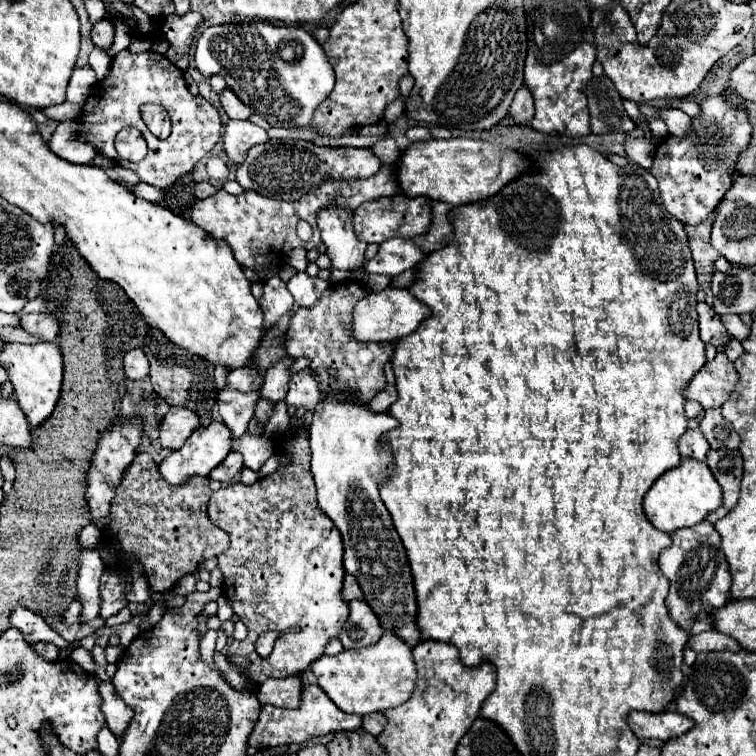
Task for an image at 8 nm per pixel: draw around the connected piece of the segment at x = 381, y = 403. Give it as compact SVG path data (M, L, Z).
M388 383L388 385L386 385L386 387L384 387L368 405L370 405L370 409L376 411L376 413L388 411L388 407L396 401L396 395L398 395L398 393L396 393L396 387Z

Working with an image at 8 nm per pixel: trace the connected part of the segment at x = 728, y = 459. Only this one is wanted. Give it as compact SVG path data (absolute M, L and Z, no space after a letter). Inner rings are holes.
M710 449L706 455L706 465L710 467L714 479L720 483L724 493L724 505L732 509L738 503L740 481L742 481L742 455L730 449Z

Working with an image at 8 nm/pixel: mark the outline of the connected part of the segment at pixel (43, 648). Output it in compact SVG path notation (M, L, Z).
M38 643L38 645L34 645L34 651L48 661L54 661L58 655L58 649L52 643Z

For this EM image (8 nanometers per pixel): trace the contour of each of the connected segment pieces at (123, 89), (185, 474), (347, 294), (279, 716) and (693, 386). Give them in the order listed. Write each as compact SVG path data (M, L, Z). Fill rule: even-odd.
M128 49L120 51L114 57L114 63L110 67L110 75L96 85L94 95L88 97L88 103L78 117L78 121L86 129L86 137L98 151L110 159L116 159L114 149L114 137L116 133L126 125L136 125L140 133L144 133L144 139L148 143L148 155L140 163L128 163L126 167L132 169L144 183L166 189L178 183L178 179L194 169L194 165L206 157L212 147L220 141L222 135L222 123L218 117L218 111L206 103L200 95L190 95L184 75L176 65L172 65L164 55L158 53L130 53ZM142 103L158 103L162 105L170 119L172 119L172 133L168 139L156 139L146 123L140 117L140 105Z
M212 423L210 427L198 427L188 439L186 443L178 449L172 451L160 465L160 473L164 475L164 479L172 485L184 485L188 483L192 477L208 477L208 473L218 467L224 457L230 453L230 429L224 423Z
M346 279L330 285L312 307L300 307L286 333L286 349L292 357L310 357L310 369L314 369L316 381L322 393L332 393L340 387L352 387L360 393L360 401L368 403L384 385L384 363L392 357L392 345L384 343L360 343L352 337L352 311L354 305L370 291L362 281Z
M306 683L302 687L300 705L296 709L280 709L280 707L272 707L272 705L262 707L260 719L258 719L254 731L248 739L248 745L256 747L256 749L290 745L290 743L300 745L300 743L306 743L310 737L320 737L320 735L326 735L330 731L332 733L336 733L336 731L354 731L358 727L362 727L362 717L348 715L348 713L340 711L318 685Z
M718 353L714 361L706 361L696 373L692 383L688 383L684 397L698 401L704 409L722 407L724 401L734 391L738 383L738 373L726 353Z

